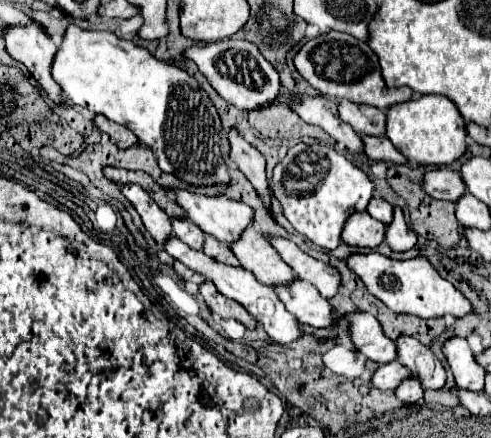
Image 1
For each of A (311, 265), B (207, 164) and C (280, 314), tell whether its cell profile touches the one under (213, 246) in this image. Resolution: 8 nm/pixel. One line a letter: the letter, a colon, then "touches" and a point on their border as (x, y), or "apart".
A: apart
B: apart
C: touches (218, 260)

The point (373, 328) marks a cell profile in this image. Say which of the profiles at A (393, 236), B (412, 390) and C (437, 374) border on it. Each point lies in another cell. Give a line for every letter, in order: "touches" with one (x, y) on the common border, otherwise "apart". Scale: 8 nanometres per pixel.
A: apart
B: apart
C: touches (394, 348)

